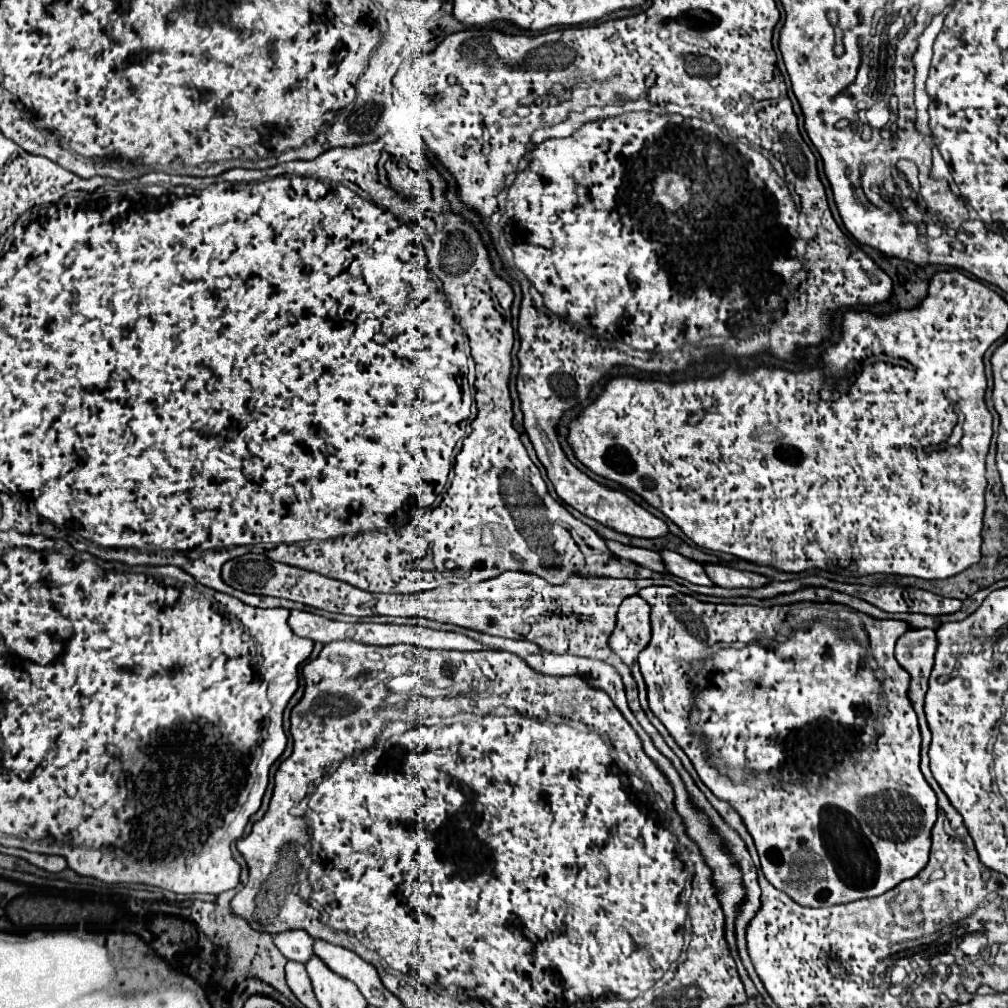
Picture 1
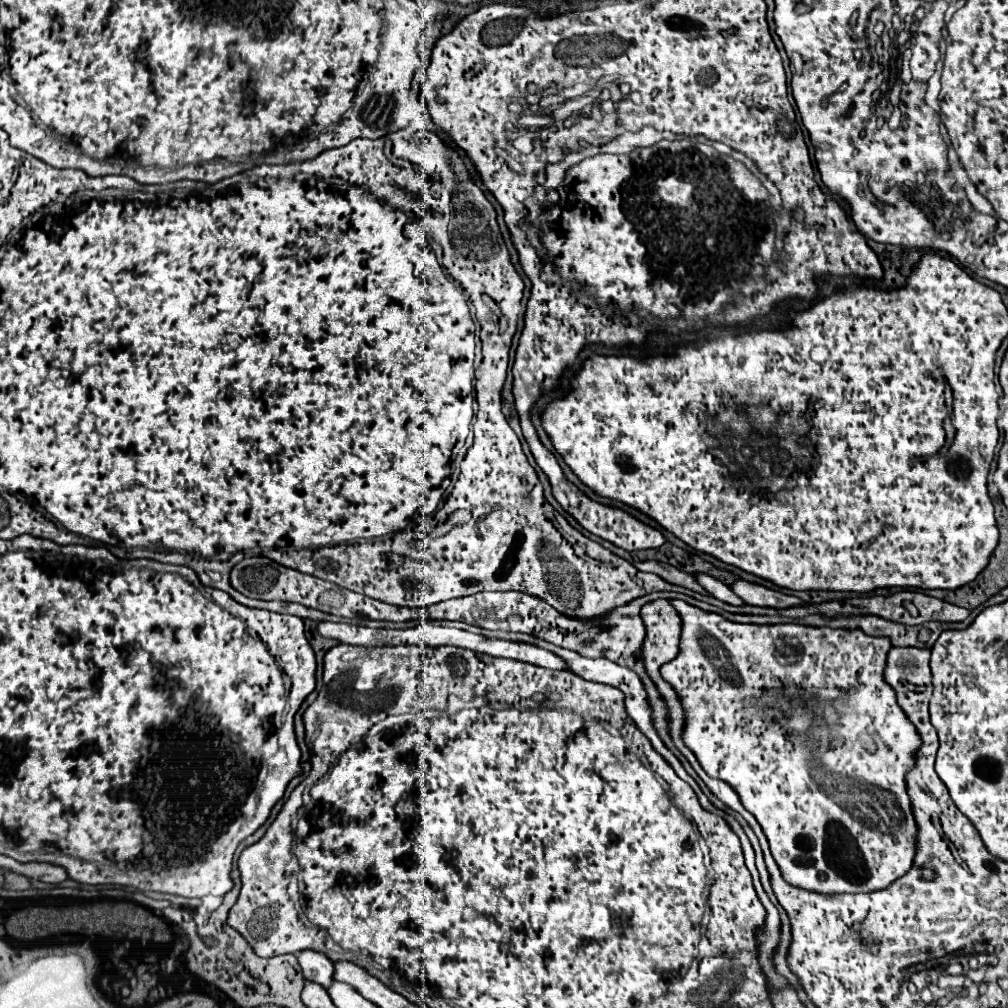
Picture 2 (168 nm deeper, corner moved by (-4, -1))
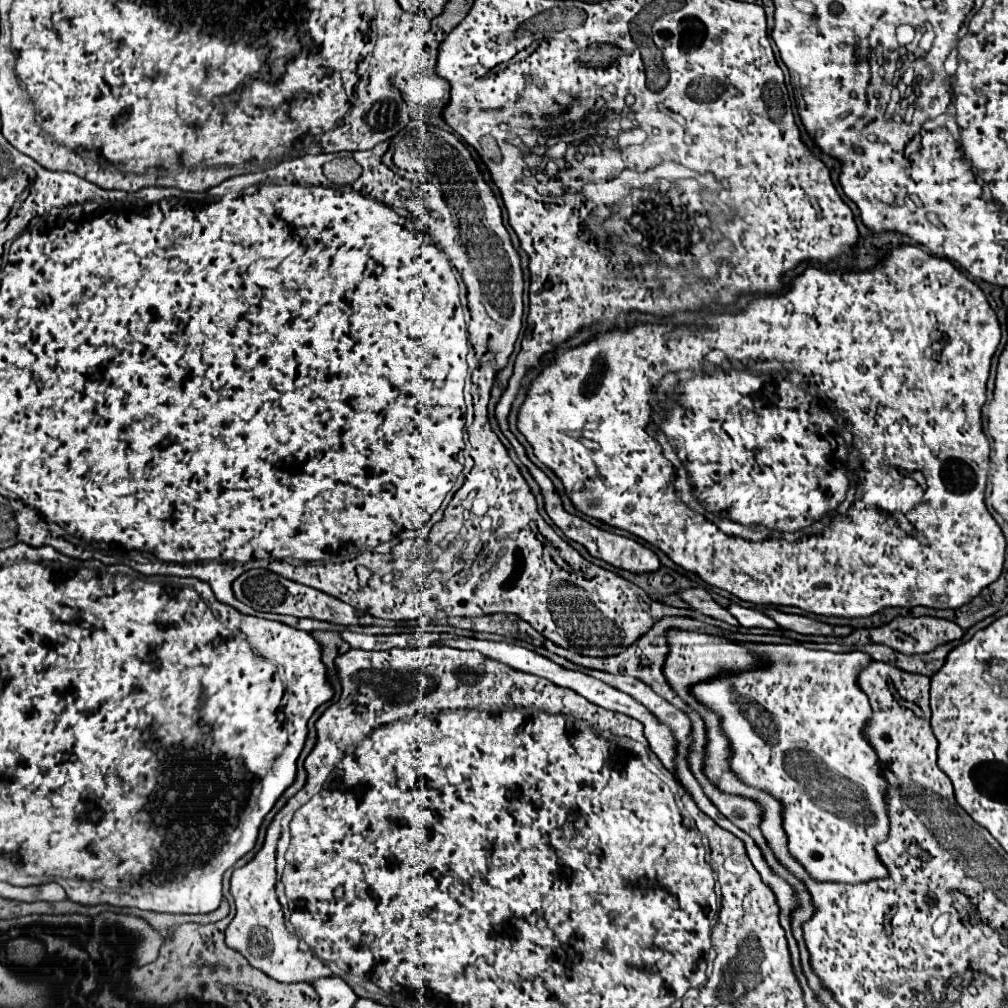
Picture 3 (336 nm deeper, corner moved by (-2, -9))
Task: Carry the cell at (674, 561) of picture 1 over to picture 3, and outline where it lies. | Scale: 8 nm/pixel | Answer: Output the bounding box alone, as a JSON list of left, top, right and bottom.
[726,604,778,628]

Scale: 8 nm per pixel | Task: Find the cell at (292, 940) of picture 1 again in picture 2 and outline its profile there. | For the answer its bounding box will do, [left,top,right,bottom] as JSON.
[298,952,334,988]

